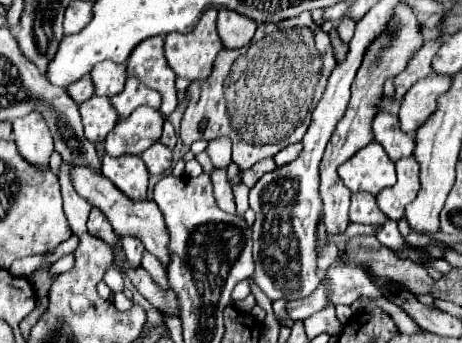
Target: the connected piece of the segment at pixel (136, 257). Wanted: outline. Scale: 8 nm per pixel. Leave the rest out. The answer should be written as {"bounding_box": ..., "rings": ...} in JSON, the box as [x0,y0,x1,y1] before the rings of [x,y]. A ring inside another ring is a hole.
{"bounding_box":[122,237,144,269],"rings":[[[122,237],[122,247],[124,247],[124,251],[126,251],[128,263],[130,263],[134,269],[140,267],[140,263],[142,263],[142,253],[144,253],[144,245],[142,245],[138,239],[134,239],[134,237]]]}

